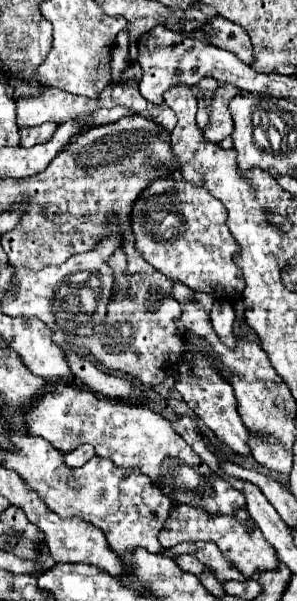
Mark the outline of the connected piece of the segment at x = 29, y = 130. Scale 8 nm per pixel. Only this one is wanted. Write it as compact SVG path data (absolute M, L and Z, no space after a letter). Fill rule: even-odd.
M44 123L40 127L20 127L20 145L32 147L36 143L42 143L52 137L56 127L58 127L56 123Z

